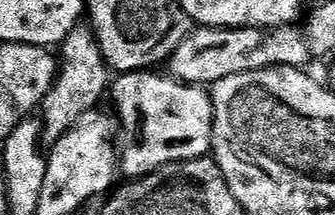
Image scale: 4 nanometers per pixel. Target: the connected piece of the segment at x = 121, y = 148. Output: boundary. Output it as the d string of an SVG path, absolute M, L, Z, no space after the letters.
M152 69L143 71L130 71L119 76L120 79L111 84L110 99L116 102L115 118L118 120L118 167L121 172L128 174L129 180L140 179L144 175L154 173L160 167L165 167L171 163L180 163L181 161L190 161L191 159L205 158L212 149L212 97L203 86L193 85L191 83L180 83L177 79L169 77L167 74L155 75L157 72Z

